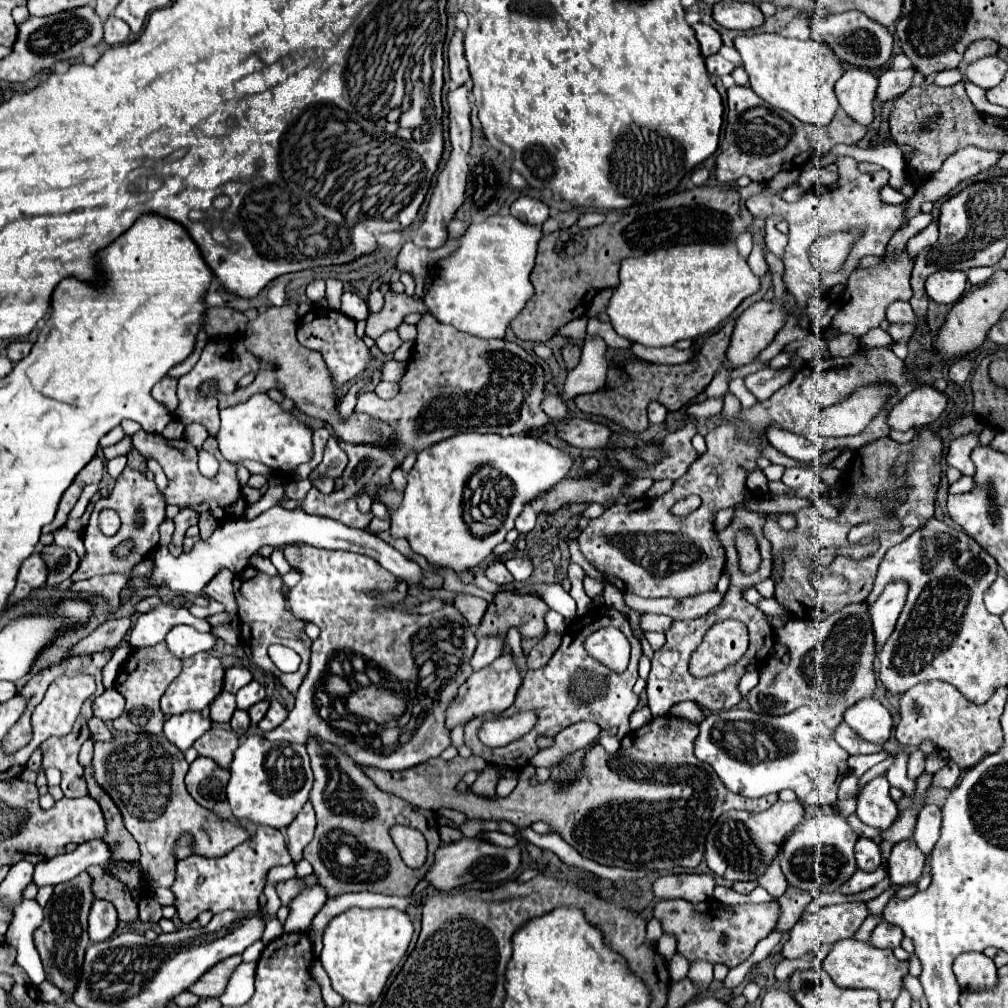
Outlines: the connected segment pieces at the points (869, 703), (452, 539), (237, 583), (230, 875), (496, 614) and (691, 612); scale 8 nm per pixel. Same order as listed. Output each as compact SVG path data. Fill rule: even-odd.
M874 697L858 701L844 713L844 721L866 741L884 745L892 731L890 711Z
M454 435L452 439L444 439L444 443L436 443L418 453L416 463L406 477L408 483L404 491L404 501L396 511L392 511L392 535L406 537L414 553L424 555L428 561L436 565L452 567L456 573L474 569L490 557L494 545L504 541L506 533L514 527L514 519L522 513L522 509L536 501L540 493L548 491L552 485L562 481L570 465L572 461L566 453L530 435ZM482 465L490 465L502 471L512 481L514 493L502 527L486 537L476 537L462 519L462 489L474 475L474 471L478 471Z
M246 567L240 577L234 577L234 597L238 603L238 619L240 619L240 643L244 647L244 653L248 655L248 659L252 663L256 663L260 669L266 669L268 673L272 673L284 687L288 687L290 693L296 693L306 671L308 671L308 659L310 659L310 637L304 633L304 625L308 625L308 621L304 619L296 619L296 615L292 615L292 611L288 611L288 599L282 591L284 583L282 577L268 577L264 573L260 573L254 567ZM272 643L280 643L286 645L290 649L294 649L300 657L302 663L298 667L298 671L294 673L282 673L272 659L268 657L268 647Z
M260 825L248 841L234 847L224 857L206 859L206 857L190 855L188 859L180 859L176 869L176 881L172 885L172 891L176 895L178 915L184 923L190 923L202 911L220 913L230 909L230 911L250 913L258 909L258 897L264 889L268 869L274 865L288 865L288 863L292 863L292 857L286 849L282 833L274 827L264 827L264 825Z
M500 591L494 595L494 599L488 603L488 609L484 613L484 619L480 621L480 627L476 627L476 639L482 639L482 637L488 637L488 635L496 635L496 637L502 637L504 639L504 649L502 653L508 653L510 647L508 647L508 641L506 641L506 635L510 631L510 627L516 627L522 635L522 639L534 639L534 637L544 637L548 633L546 629L546 613L550 611L550 607L544 603L544 599L540 599L538 595L534 593L520 593L520 591Z
M626 593L626 605L634 607L640 613L662 614L672 619L696 619L710 609L716 609L722 601L722 593L700 593L692 597L686 597L682 601L674 598L647 599L638 597L634 593Z

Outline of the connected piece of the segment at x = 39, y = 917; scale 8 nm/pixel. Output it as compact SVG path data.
M24 899L24 903L16 909L14 921L6 933L6 943L14 945L18 951L18 961L24 961L22 967L26 969L34 987L44 981L44 969L40 955L34 947L32 933L44 921L44 909L38 905L36 899Z

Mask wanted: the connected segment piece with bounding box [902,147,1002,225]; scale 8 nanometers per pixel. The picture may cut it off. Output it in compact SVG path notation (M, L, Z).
M964 147L958 153L952 153L940 167L942 171L932 175L932 179L928 179L916 191L916 195L906 201L902 225L906 225L912 217L920 213L920 205L926 199L940 199L948 195L962 179L988 171L1000 157L1002 157L1002 151L988 151L988 149L978 149L978 147Z

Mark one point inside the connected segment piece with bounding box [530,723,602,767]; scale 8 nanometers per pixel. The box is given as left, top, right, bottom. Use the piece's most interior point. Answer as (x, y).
(580, 735)

